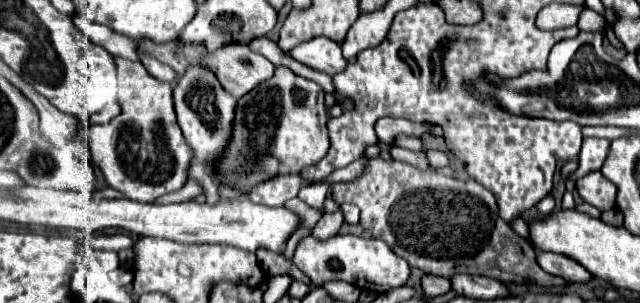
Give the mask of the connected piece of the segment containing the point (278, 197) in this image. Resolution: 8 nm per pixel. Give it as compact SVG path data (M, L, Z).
M277 174L257 186L251 188L249 200L255 204L265 204L265 206L283 206L289 198L295 198L299 188L309 182L301 180L299 176L291 174Z

